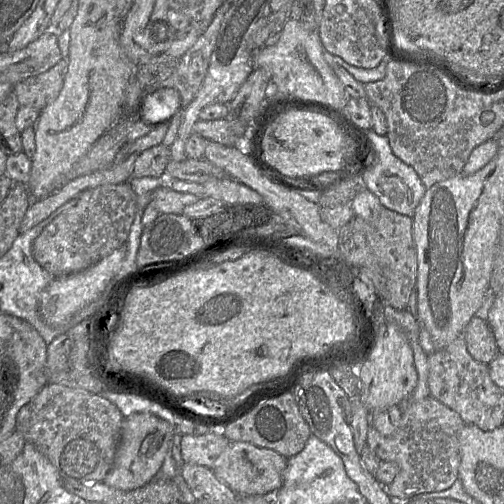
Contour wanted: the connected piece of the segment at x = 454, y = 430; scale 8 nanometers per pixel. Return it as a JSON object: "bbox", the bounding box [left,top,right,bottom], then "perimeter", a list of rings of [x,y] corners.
{"bbox":[367,395,466,499],"perimeter":[[[431,395],[415,402],[404,401],[401,406],[401,421],[397,430],[390,436],[382,435],[374,426],[370,426],[367,436],[367,445],[382,461],[396,462],[399,472],[393,482],[386,486],[391,497],[400,499],[412,498],[419,494],[446,490],[458,479],[460,465],[459,431],[466,425],[460,415],[435,399]]]}

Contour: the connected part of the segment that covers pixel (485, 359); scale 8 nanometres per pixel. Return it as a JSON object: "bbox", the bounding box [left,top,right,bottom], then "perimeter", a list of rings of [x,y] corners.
{"bbox":[464,316,499,364],"perimeter":[[[474,316],[464,330],[467,350],[478,362],[489,364],[499,353],[487,321]]]}

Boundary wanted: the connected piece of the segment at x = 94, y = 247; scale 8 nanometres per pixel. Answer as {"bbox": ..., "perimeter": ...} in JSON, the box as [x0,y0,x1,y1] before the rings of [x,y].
{"bbox":[33,182,137,277],"perimeter":[[[129,182],[102,185],[73,199],[76,204],[56,216],[33,243],[33,258],[54,277],[85,270],[123,246],[136,215],[137,195]]]}

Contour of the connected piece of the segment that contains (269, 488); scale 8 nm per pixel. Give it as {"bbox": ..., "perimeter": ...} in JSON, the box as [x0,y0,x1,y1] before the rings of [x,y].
{"bbox":[212,441,288,496],"perimeter":[[[230,441],[212,469],[215,476],[238,496],[272,496],[283,484],[288,458],[272,449],[255,446],[249,442]]]}

